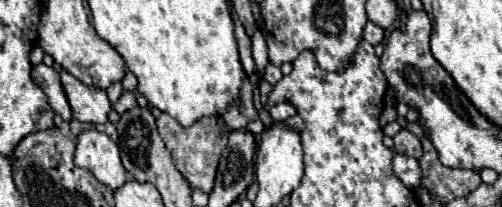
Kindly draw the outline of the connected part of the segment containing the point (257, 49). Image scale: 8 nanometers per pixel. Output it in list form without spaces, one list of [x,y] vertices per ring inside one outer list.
[[[256,28],[254,36],[252,36],[252,56],[254,56],[254,62],[258,66],[260,72],[264,72],[266,64],[268,64],[268,48],[266,48],[266,40],[262,36],[262,32]]]

